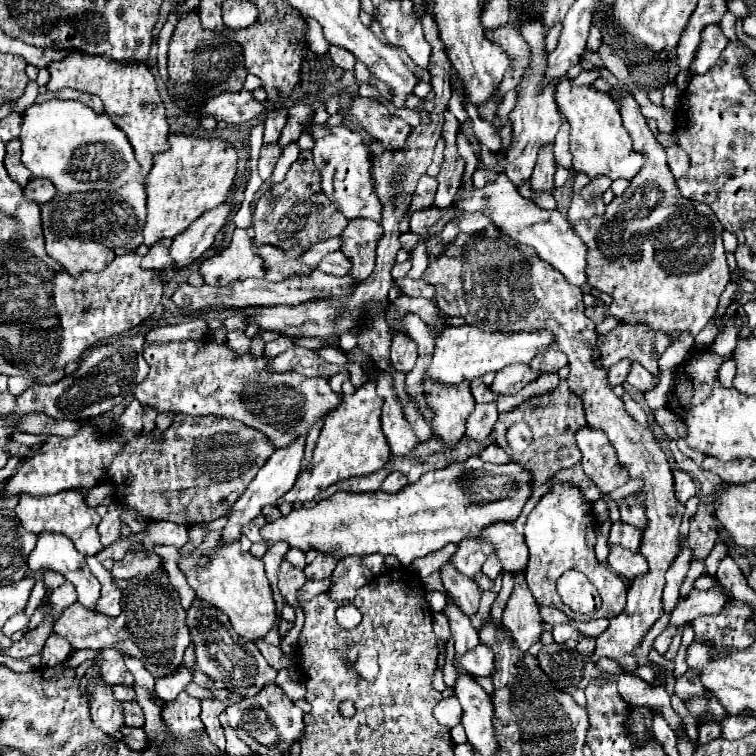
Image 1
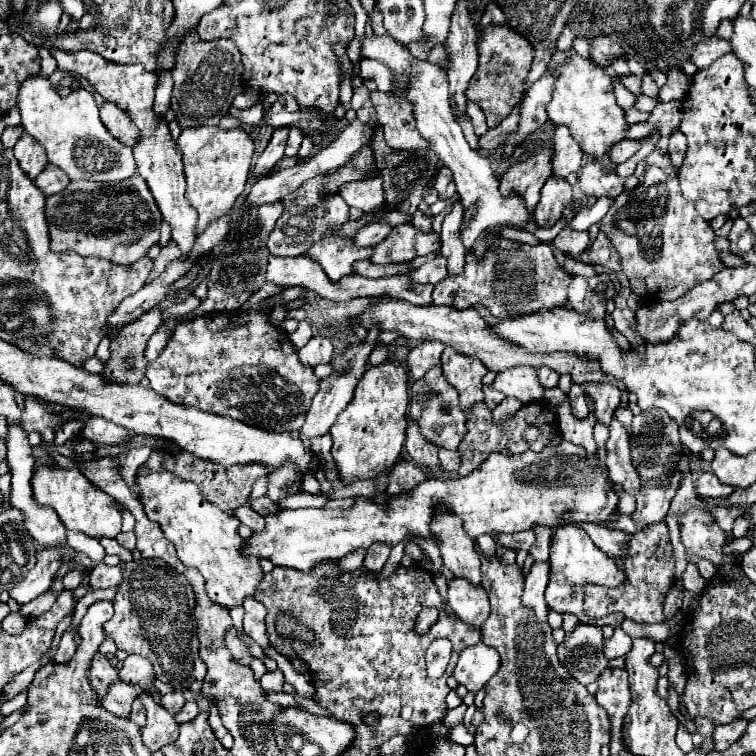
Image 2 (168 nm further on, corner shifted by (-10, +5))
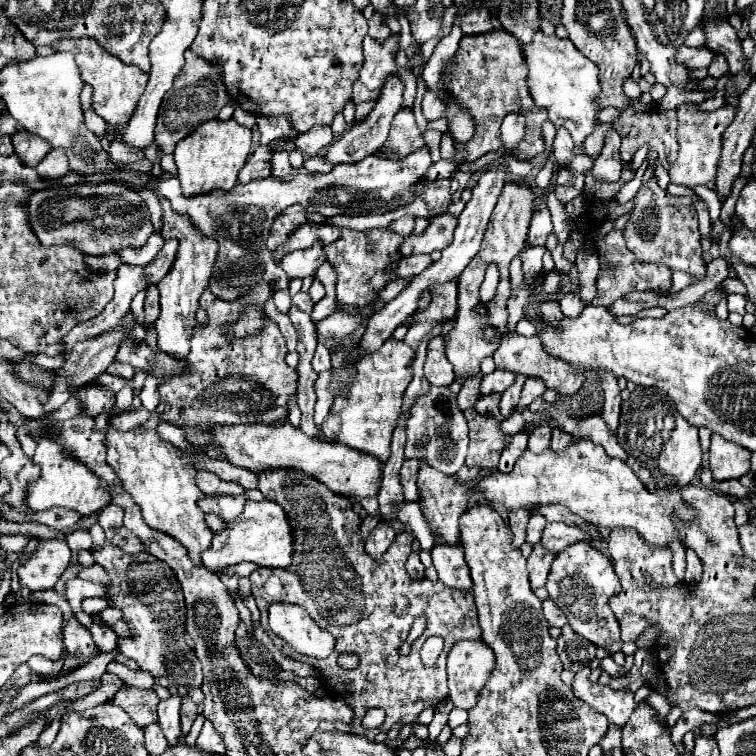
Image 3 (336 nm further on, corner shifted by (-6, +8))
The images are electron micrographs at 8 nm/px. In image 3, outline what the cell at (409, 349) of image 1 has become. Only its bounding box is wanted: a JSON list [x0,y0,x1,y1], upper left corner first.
[424,336,454,386]

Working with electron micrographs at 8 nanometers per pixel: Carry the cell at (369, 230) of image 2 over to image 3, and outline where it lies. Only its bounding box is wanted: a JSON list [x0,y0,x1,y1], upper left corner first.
[390,214,418,236]

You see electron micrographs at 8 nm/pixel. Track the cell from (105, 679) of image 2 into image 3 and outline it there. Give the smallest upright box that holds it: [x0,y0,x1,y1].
[62,616,98,658]

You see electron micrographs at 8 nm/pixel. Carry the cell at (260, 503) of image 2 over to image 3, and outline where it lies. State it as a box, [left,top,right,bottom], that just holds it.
[196,470,244,496]

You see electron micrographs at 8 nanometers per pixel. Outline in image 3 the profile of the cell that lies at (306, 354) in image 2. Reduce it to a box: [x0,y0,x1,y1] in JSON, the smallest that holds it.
[312,342,330,372]

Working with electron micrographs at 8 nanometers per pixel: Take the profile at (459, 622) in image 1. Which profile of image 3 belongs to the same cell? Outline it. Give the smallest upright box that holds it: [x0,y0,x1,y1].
[432,536,470,592]

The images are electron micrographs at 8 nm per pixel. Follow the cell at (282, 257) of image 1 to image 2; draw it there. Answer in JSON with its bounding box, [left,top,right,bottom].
[304,235,370,281]

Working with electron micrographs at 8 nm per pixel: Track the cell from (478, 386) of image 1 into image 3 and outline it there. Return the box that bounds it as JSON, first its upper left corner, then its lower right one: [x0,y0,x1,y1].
[474,394,502,416]

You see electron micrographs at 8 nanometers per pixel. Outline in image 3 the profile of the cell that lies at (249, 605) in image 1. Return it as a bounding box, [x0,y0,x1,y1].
[104,428,214,562]

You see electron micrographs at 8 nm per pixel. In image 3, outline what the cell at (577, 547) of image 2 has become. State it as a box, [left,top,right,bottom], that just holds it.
[546,542,624,654]

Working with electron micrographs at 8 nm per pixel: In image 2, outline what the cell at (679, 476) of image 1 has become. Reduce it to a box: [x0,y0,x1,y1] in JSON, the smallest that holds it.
[696,473,734,499]

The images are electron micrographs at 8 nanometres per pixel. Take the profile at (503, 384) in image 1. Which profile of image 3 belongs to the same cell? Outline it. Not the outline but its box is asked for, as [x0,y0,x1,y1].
[478,370,516,398]

